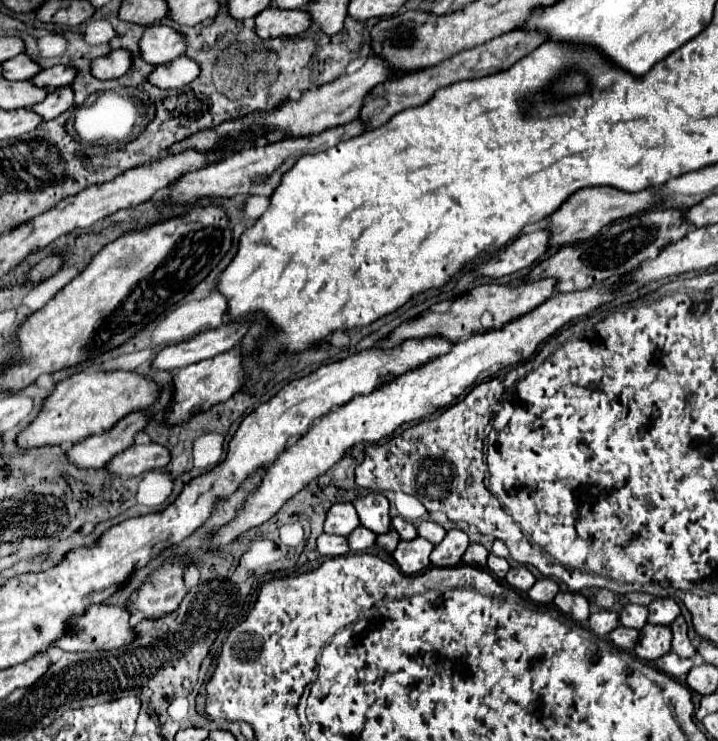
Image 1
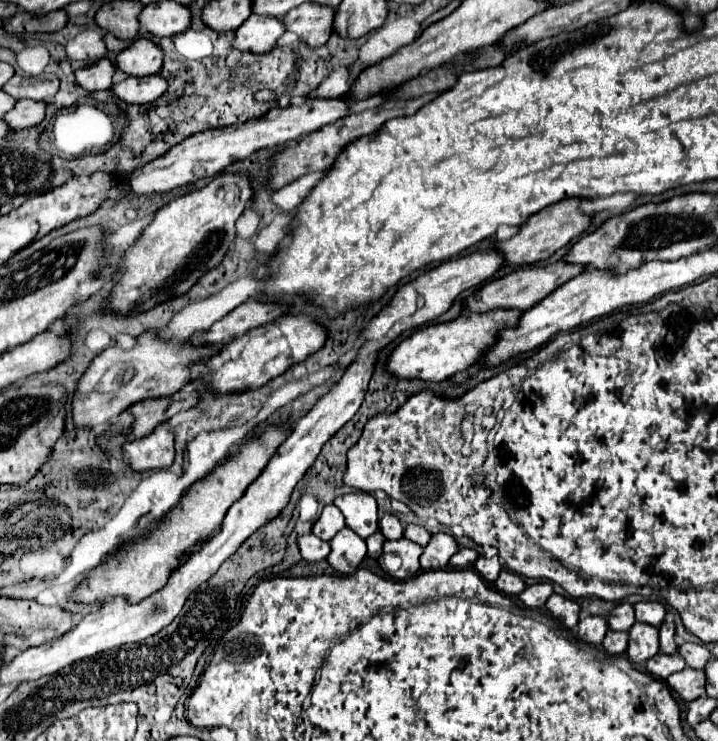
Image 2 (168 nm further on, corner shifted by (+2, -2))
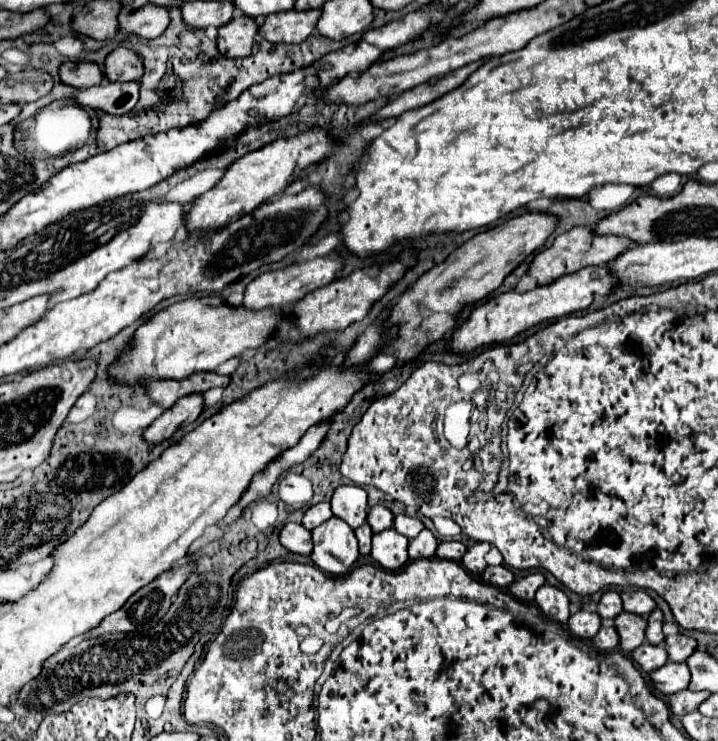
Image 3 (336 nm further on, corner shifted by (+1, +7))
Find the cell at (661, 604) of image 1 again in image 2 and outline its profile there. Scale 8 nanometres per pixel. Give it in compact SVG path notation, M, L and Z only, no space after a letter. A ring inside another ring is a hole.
M639 601L633 605L635 609L635 619L641 623L649 623L649 621L663 621L665 615L665 607L657 601Z

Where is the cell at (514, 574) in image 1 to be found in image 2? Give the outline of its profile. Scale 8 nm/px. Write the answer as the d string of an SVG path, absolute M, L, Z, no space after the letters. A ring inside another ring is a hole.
M503 569L503 571L499 573L499 577L497 577L497 581L495 581L493 585L495 585L495 589L497 589L499 593L511 595L511 597L519 595L519 593L525 589L525 583L521 581L521 577L515 575L515 573L511 573L511 571L507 571L507 569Z

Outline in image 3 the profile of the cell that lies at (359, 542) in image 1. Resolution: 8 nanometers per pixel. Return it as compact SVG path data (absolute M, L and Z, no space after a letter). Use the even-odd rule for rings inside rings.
M336 516L314 528L312 540L312 560L328 574L346 574L360 556L354 530Z

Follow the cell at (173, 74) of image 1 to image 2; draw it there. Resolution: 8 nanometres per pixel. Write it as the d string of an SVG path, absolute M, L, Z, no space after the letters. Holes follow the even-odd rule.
M155 73L155 75L147 75L147 79L135 79L135 77L127 77L125 81L117 83L111 87L113 97L117 97L119 101L127 103L127 105L145 105L145 103L153 103L157 101L163 93L167 91L167 81Z

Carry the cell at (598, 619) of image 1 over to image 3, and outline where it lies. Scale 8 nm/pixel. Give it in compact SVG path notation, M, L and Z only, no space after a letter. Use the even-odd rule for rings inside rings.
M578 610L576 614L570 616L568 620L568 628L574 636L590 640L596 636L596 632L602 626L602 618L596 612L588 612L588 610Z

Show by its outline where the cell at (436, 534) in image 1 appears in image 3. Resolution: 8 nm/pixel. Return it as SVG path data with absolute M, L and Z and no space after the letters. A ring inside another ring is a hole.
M400 514L394 518L394 528L404 534L406 538L416 538L416 534L420 534L420 530L424 530L424 524L418 520L418 518L412 518L412 516L406 516L406 514Z

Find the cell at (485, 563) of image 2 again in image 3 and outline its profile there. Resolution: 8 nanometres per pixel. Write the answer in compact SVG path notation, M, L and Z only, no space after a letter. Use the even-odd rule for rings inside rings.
M488 542L474 544L474 546L468 548L468 552L464 554L464 558L462 558L462 566L464 566L468 572L472 572L474 576L480 576L480 574L484 572L484 568L488 566L486 560L484 560L484 556L488 554L490 548L492 548L492 546L490 546Z

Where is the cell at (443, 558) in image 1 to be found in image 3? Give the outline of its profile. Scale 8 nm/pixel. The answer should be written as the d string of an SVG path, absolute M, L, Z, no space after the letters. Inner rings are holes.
M422 530L416 538L410 540L410 548L408 548L410 560L416 560L416 558L434 558L438 544L440 544L438 538L430 530Z

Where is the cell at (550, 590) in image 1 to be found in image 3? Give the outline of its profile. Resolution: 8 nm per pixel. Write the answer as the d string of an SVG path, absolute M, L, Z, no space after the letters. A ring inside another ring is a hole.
M532 572L532 574L524 576L524 578L518 578L508 590L510 590L510 594L512 594L514 598L518 598L518 600L522 600L522 602L534 602L534 594L536 594L536 590L538 590L542 584L546 584L544 574Z

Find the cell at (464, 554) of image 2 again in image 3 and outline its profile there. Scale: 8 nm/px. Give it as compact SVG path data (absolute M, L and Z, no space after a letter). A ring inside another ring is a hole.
M442 542L438 546L438 550L436 550L436 556L460 562L462 556L464 556L464 552L466 552L466 546L462 542Z

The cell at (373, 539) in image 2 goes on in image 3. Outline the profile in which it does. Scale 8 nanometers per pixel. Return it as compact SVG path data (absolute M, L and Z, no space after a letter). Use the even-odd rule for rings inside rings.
M364 524L364 526L360 526L358 530L356 530L356 538L358 538L358 542L360 542L360 554L370 554L370 550L372 550L372 528L368 526L368 524Z

